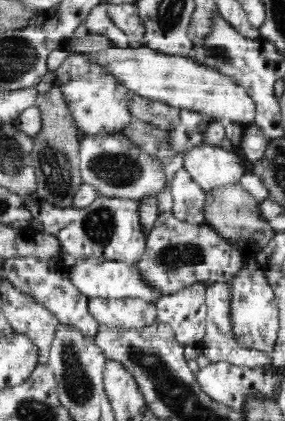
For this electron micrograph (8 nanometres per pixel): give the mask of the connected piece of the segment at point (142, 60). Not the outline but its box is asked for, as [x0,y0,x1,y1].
[62,28,257,128]

